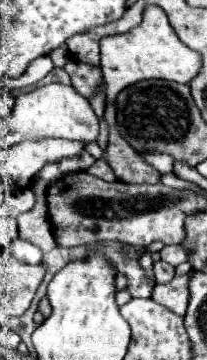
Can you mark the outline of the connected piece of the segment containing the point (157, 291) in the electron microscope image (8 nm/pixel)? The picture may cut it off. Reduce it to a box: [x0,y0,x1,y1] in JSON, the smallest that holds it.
[151,274,189,316]

